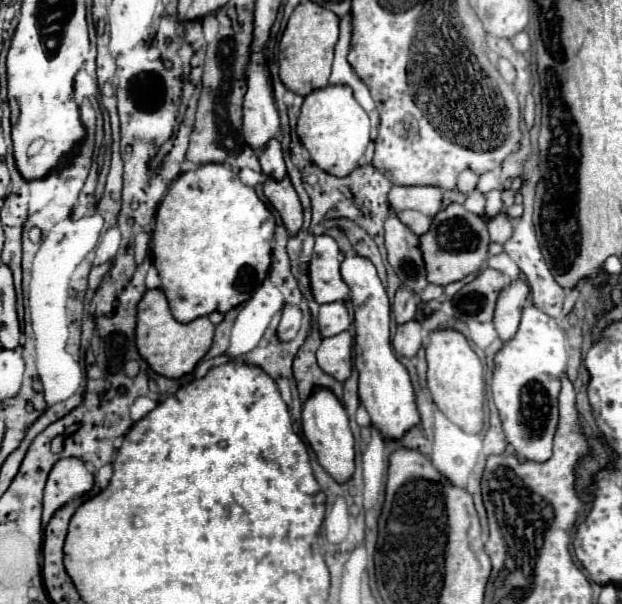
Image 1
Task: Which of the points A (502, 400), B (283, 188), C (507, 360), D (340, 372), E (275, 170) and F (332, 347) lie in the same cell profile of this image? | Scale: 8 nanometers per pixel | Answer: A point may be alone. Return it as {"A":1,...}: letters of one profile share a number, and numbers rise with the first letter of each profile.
{"A":1,"B":2,"C":1,"D":3,"E":4,"F":3}

